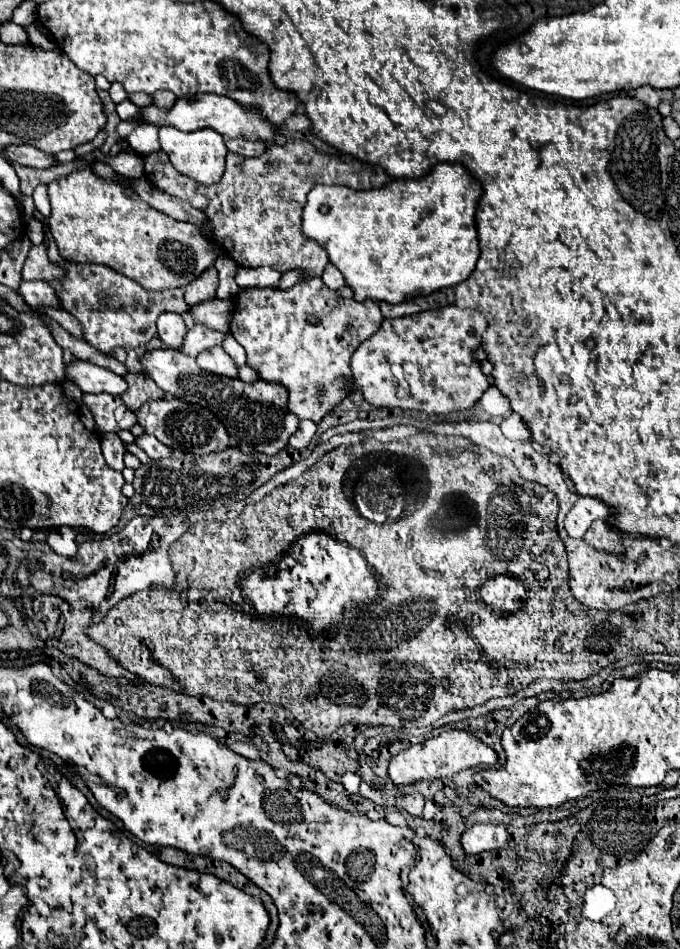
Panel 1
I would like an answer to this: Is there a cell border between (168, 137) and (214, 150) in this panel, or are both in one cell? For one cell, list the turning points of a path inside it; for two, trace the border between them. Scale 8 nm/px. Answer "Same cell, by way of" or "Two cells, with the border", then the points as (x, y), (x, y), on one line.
Same cell, by way of (191, 144)

